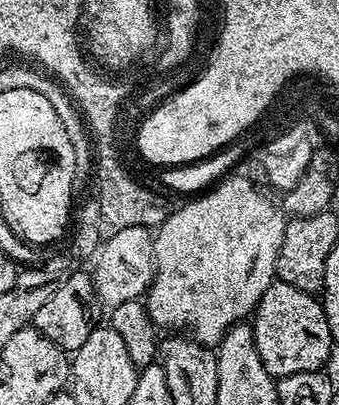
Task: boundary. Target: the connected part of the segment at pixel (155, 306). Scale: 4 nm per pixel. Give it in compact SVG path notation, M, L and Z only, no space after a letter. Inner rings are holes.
M232 174L222 181L216 182L210 189L204 190L198 197L188 198L184 207L179 207L168 214L167 219L157 228L153 235L155 244L155 275L151 279L151 286L147 288L145 296L146 309L149 317L155 322L159 329L168 327L171 333L186 333L190 338L196 339L198 343L218 345L225 337L225 333L236 323L244 322L254 312L255 307L261 301L265 289L269 289L271 283L276 282L275 266L277 265L277 253L281 249L283 240L283 229L285 226L285 215L278 206L275 207L250 183L241 176Z

